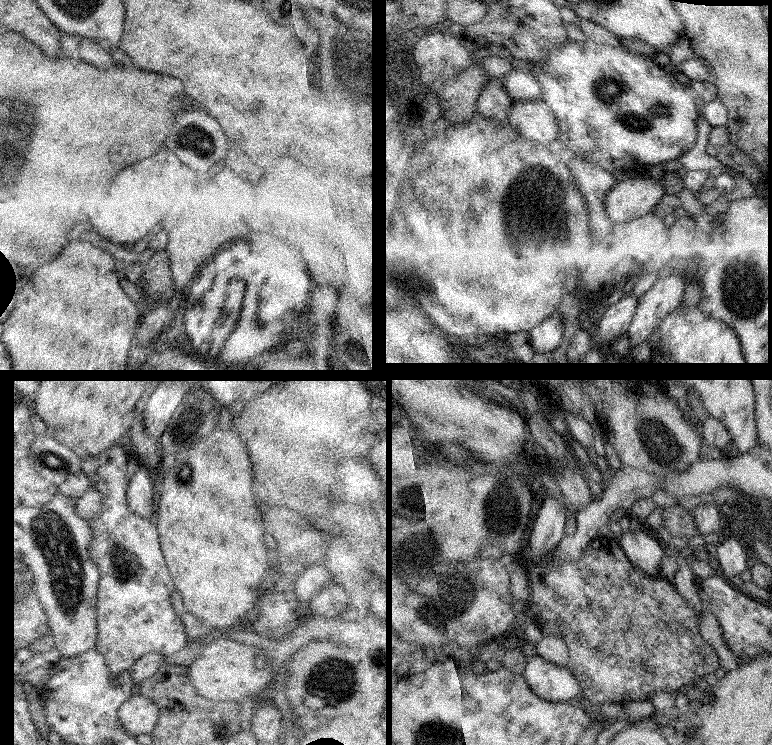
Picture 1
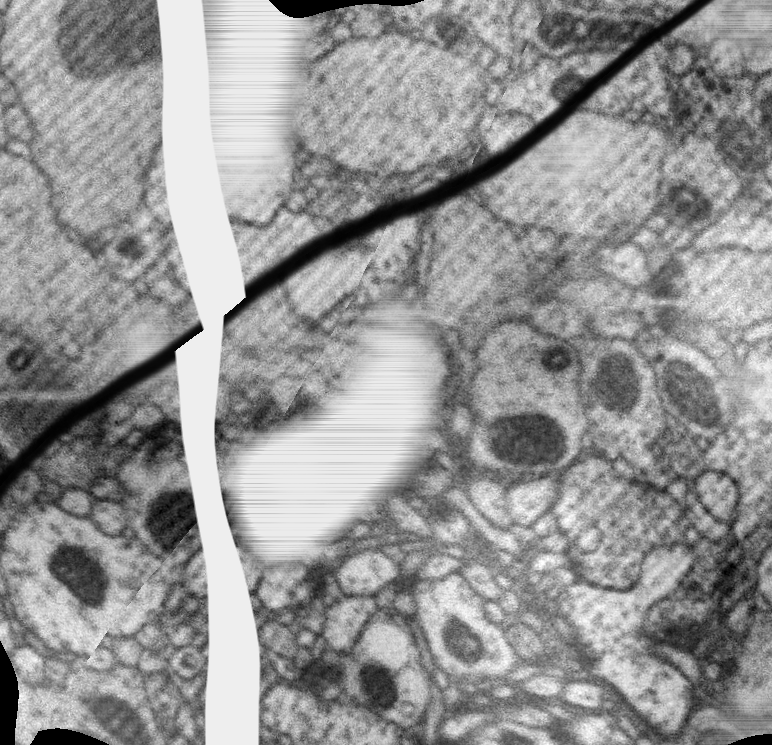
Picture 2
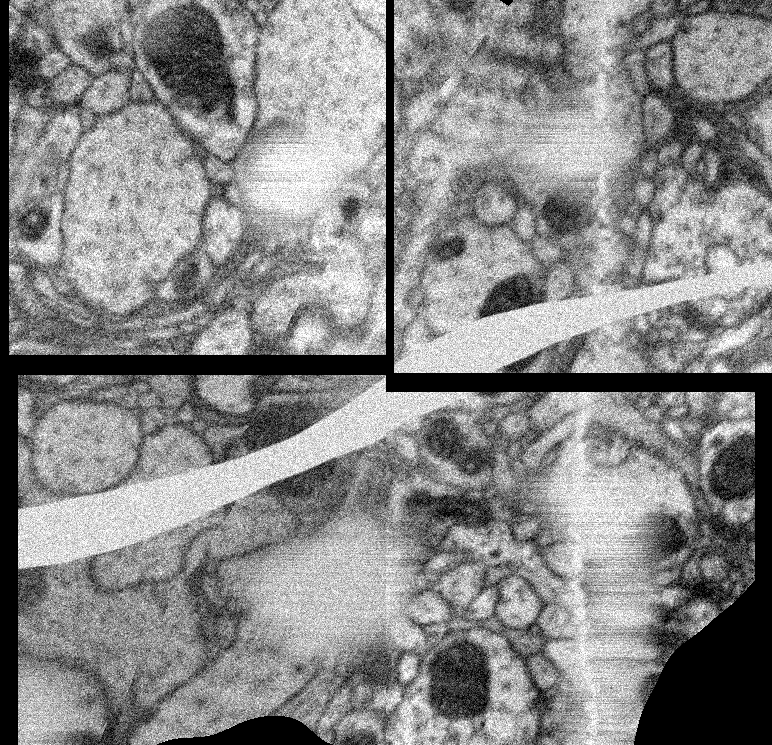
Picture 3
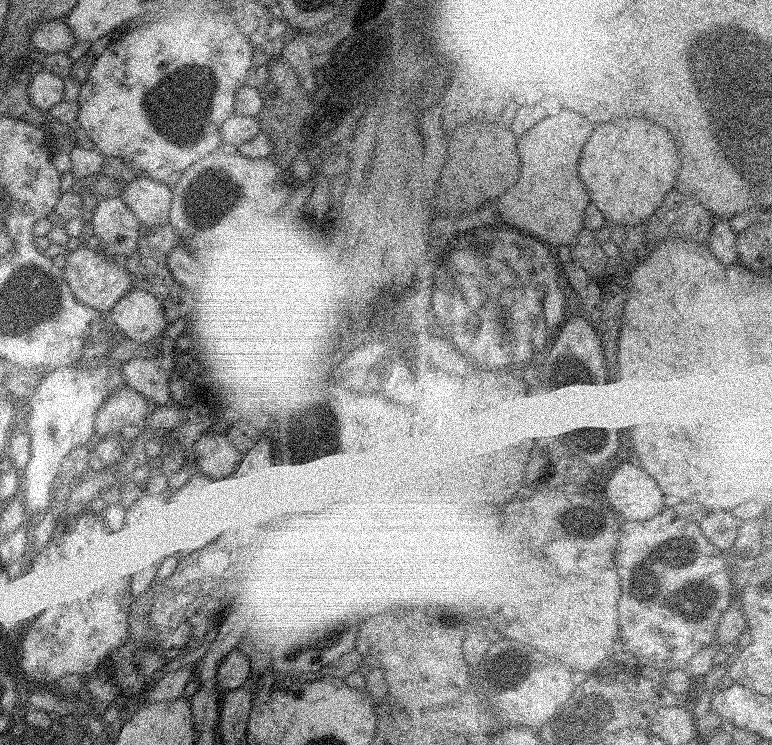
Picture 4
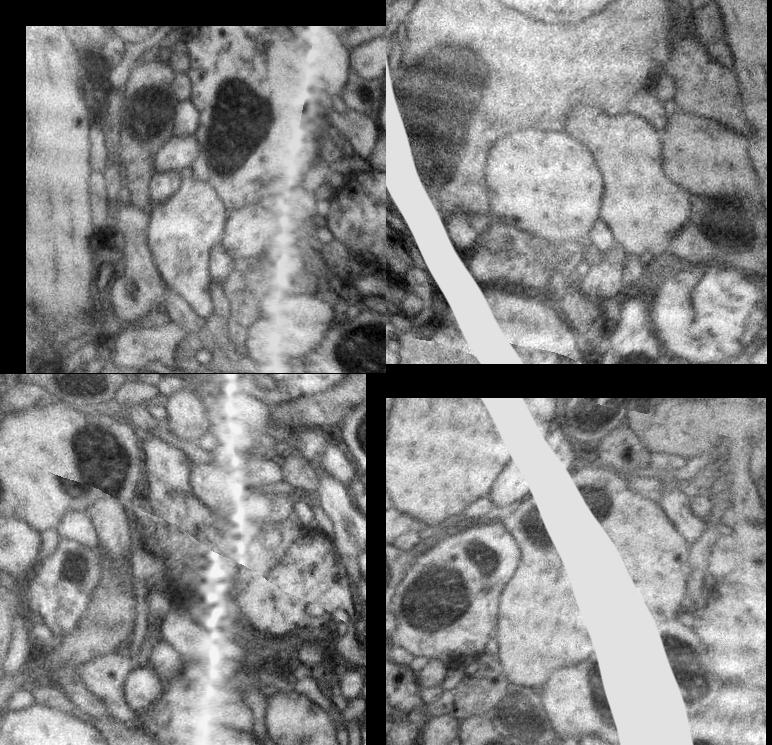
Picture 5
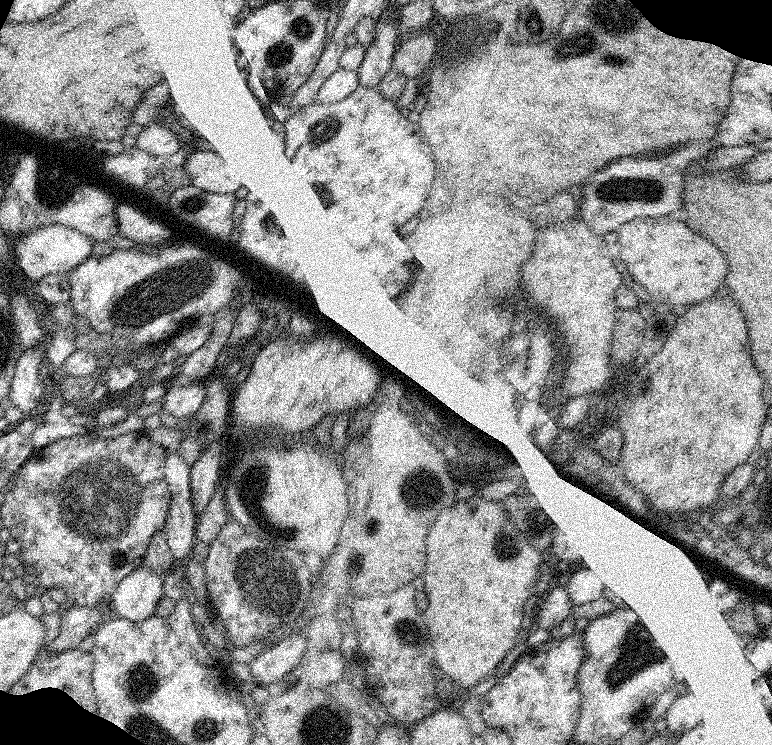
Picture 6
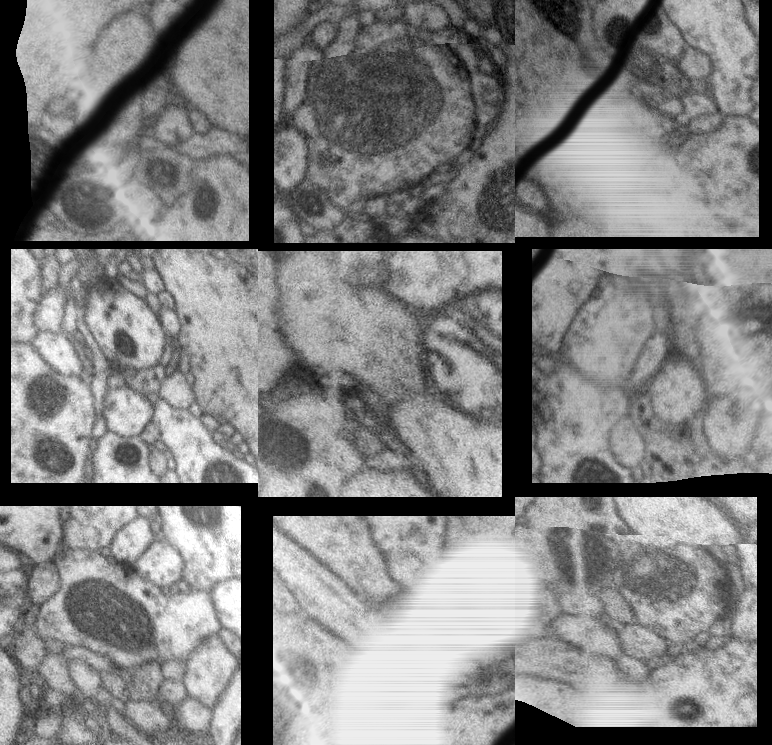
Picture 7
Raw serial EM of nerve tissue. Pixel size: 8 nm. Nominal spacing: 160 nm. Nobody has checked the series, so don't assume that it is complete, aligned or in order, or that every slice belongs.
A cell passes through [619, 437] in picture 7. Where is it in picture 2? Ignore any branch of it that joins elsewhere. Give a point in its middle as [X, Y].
[725, 55]

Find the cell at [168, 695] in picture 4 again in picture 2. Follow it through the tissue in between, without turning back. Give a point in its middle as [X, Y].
[702, 520]

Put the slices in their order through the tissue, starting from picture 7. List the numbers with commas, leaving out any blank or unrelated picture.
7, 6, 1, 2, 4, 5, 3

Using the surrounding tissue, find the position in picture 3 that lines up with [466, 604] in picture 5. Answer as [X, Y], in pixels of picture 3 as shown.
[217, 49]

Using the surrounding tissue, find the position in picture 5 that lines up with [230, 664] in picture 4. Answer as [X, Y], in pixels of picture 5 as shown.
[141, 670]

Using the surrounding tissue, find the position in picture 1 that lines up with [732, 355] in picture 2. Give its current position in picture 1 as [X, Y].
[407, 664]

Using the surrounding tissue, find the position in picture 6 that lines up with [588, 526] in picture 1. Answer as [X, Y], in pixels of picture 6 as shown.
[170, 427]

